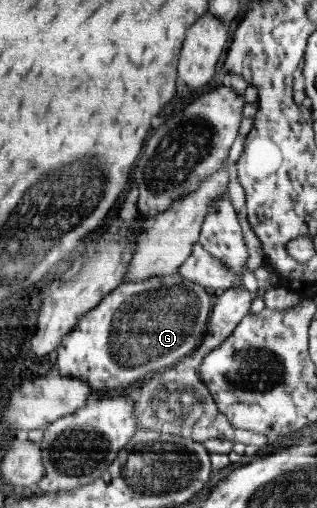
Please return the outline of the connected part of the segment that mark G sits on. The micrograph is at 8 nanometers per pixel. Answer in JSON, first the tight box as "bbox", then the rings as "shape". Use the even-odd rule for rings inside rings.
{"bbox":[55,271,212,392],"shape":[[[180,271],[166,277],[154,277],[138,284],[121,284],[110,296],[104,297],[98,307],[79,320],[75,330],[63,337],[56,349],[55,371],[62,377],[76,377],[87,382],[97,392],[129,386],[156,371],[178,364],[200,343],[208,323],[212,301],[204,287],[184,277]]]}

